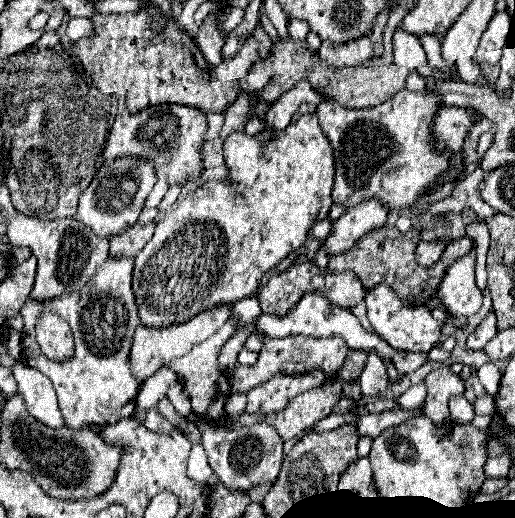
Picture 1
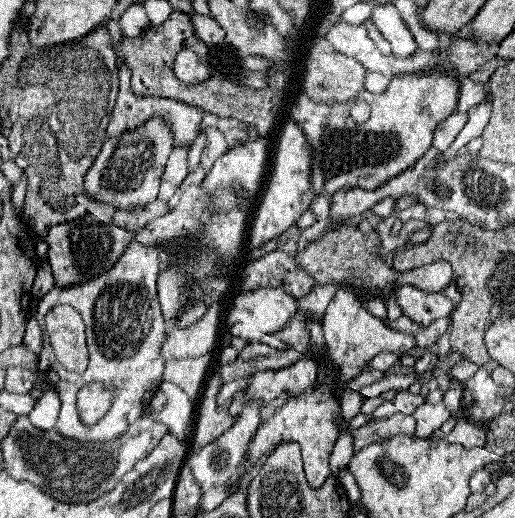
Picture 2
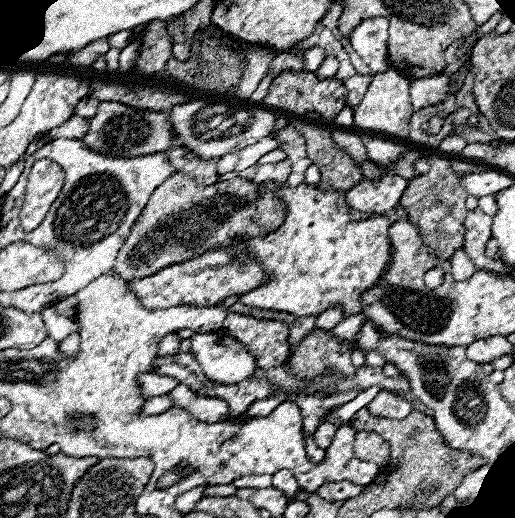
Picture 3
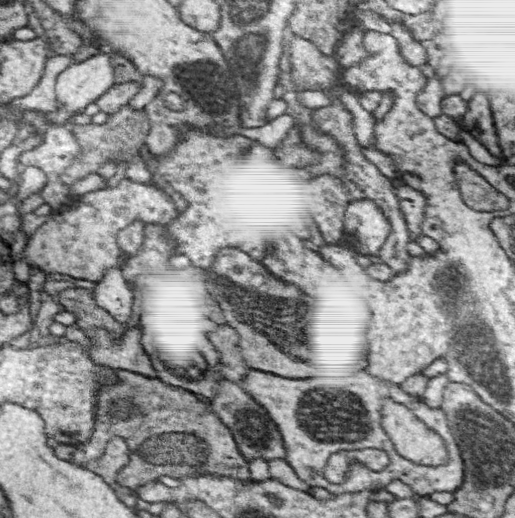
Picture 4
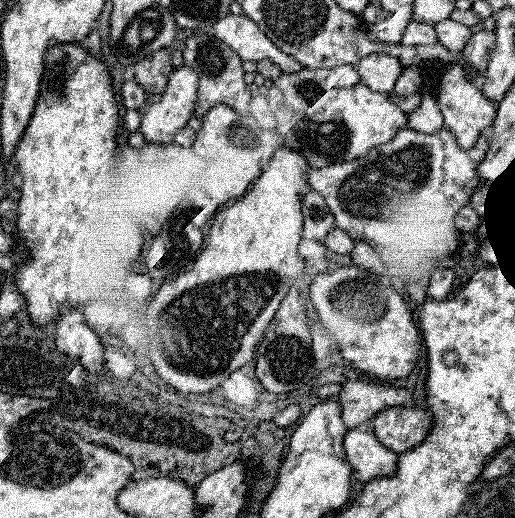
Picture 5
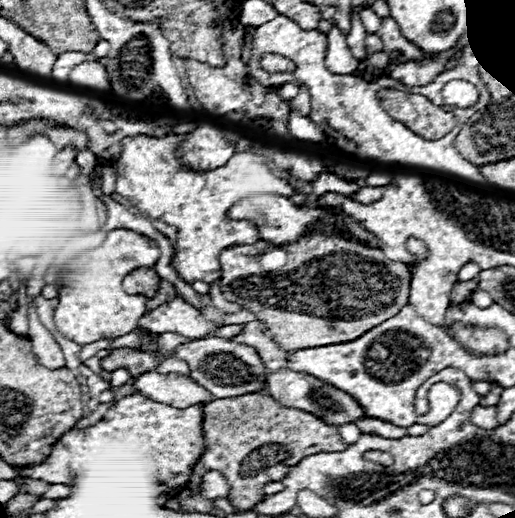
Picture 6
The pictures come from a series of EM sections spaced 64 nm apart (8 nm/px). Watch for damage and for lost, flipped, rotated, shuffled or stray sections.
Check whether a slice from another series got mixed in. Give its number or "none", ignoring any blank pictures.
5

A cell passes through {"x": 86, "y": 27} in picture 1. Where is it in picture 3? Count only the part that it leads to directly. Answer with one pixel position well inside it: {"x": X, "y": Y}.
{"x": 313, "y": 58}

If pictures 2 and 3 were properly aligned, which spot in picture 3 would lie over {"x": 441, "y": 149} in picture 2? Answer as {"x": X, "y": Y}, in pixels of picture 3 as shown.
{"x": 465, "y": 355}

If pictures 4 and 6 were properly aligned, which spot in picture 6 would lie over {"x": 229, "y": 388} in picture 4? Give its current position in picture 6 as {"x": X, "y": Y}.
{"x": 290, "y": 378}

